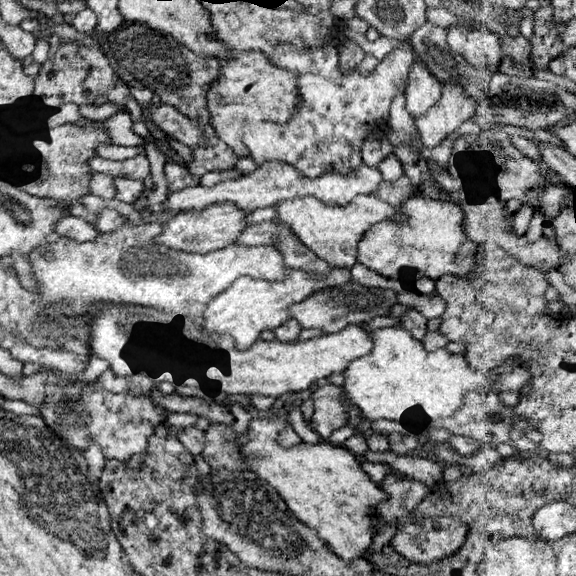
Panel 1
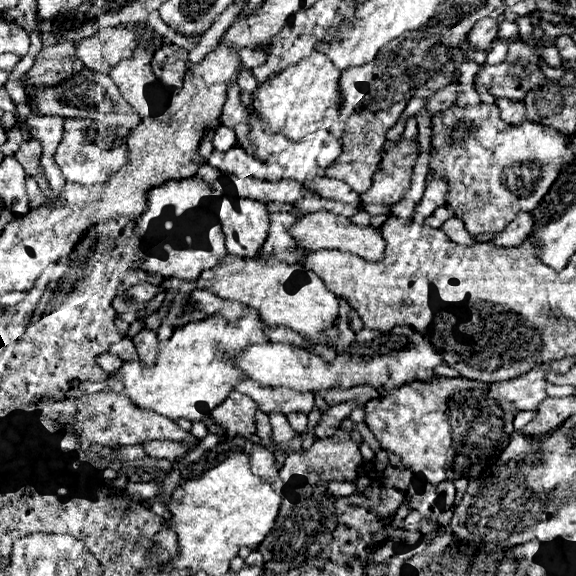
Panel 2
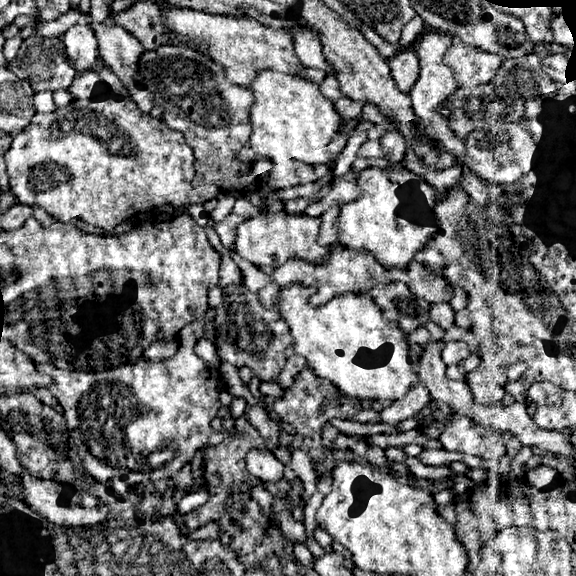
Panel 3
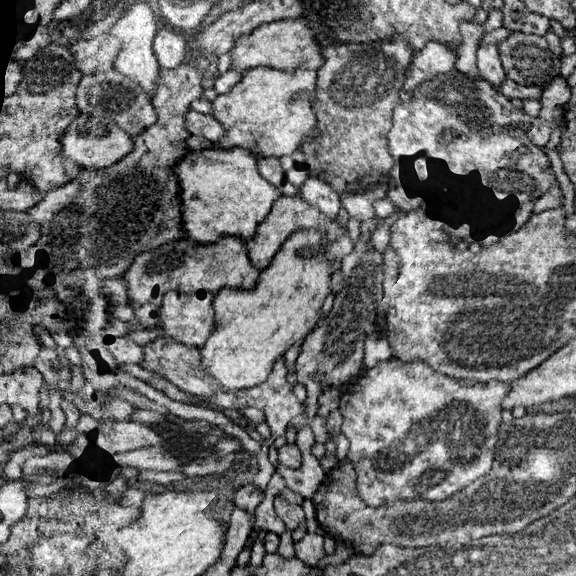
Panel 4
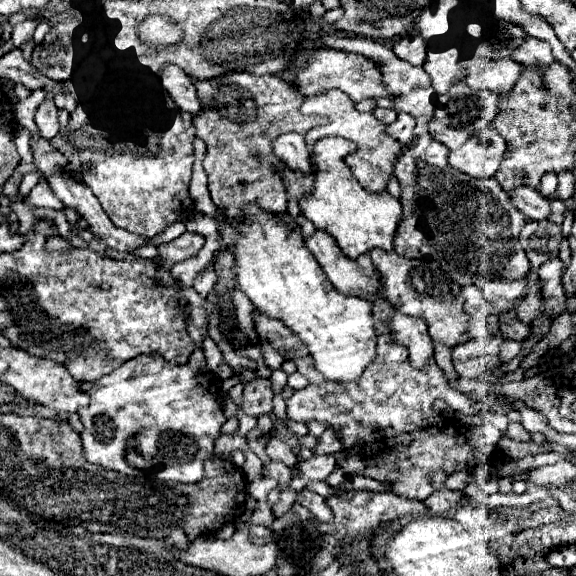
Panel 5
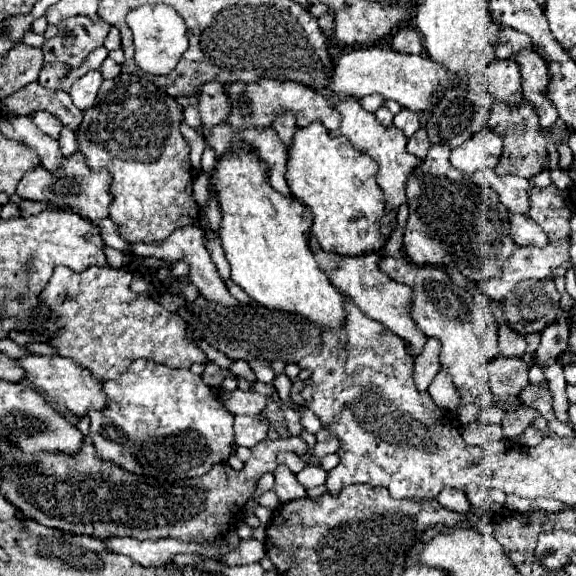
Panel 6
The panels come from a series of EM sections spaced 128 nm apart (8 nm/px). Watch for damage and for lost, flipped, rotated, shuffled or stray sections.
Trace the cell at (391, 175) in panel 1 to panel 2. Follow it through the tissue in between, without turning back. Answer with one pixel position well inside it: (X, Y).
(205, 148)

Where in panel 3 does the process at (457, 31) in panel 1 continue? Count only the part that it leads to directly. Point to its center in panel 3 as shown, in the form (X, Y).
(473, 68)

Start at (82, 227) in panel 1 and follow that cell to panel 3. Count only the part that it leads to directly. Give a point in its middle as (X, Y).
(18, 216)

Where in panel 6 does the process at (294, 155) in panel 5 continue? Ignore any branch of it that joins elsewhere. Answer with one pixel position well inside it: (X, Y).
(285, 128)

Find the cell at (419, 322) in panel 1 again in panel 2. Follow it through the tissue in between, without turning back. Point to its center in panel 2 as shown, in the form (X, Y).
(145, 343)

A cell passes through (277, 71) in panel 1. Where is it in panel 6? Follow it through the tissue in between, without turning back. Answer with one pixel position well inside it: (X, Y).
(388, 147)

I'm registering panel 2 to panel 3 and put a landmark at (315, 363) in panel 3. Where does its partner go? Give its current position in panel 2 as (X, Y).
(261, 372)

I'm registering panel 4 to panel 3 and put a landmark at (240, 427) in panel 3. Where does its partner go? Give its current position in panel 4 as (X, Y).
(328, 445)

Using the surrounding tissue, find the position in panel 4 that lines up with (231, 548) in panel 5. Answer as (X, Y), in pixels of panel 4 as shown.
(327, 564)

